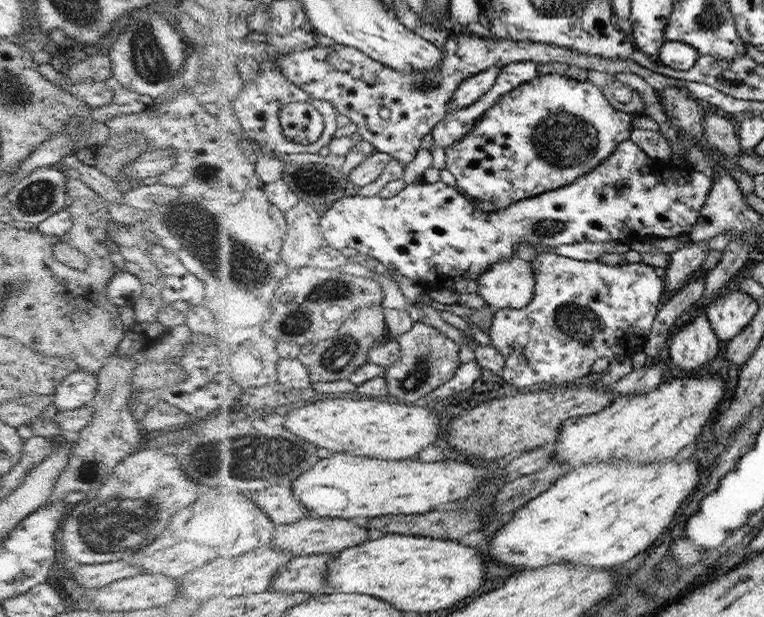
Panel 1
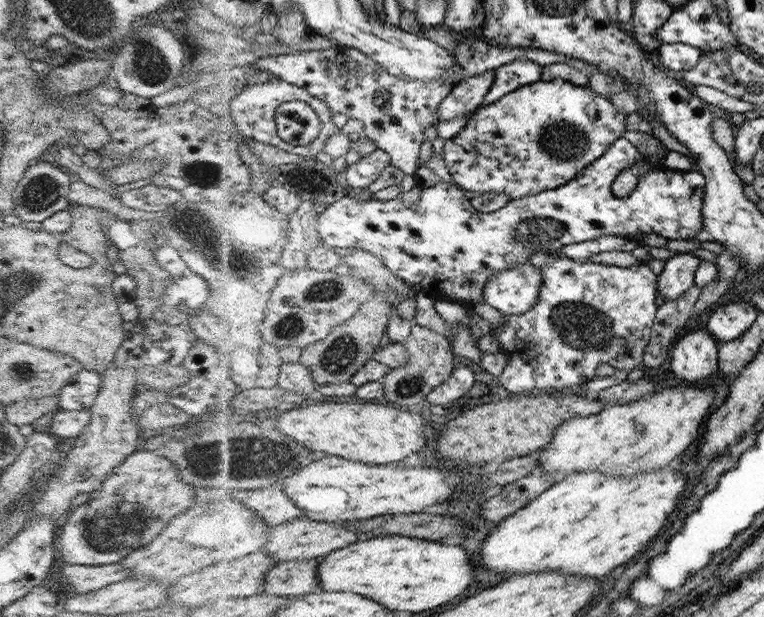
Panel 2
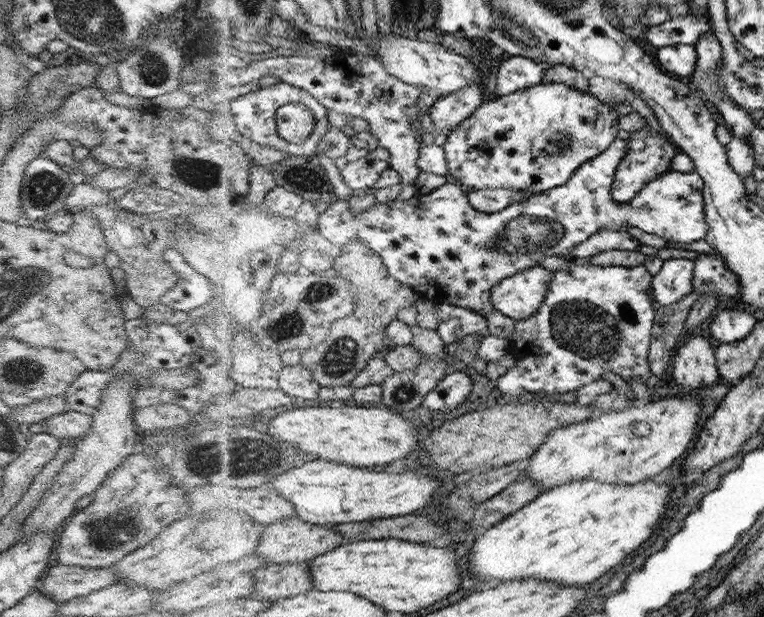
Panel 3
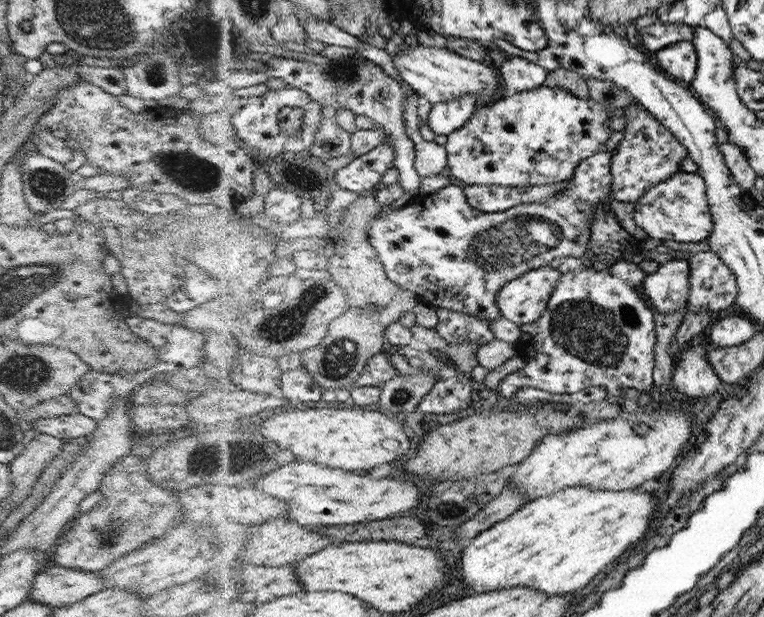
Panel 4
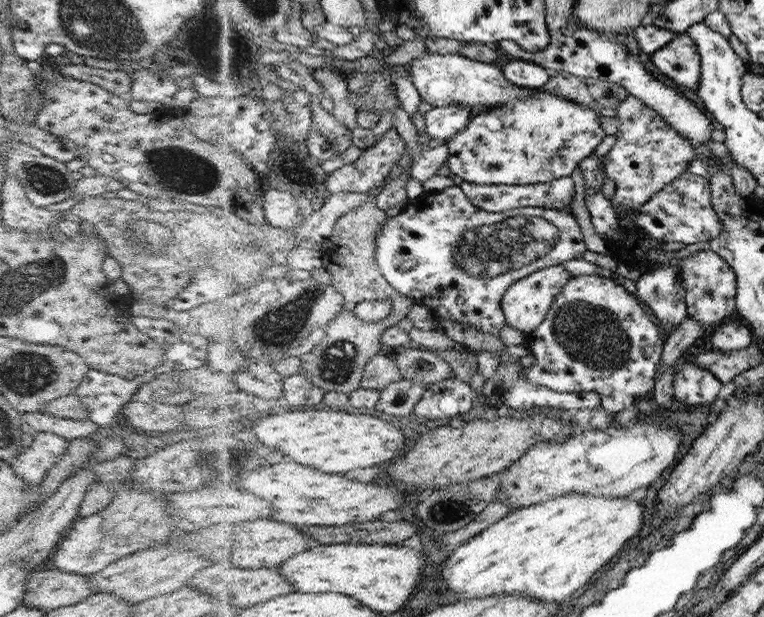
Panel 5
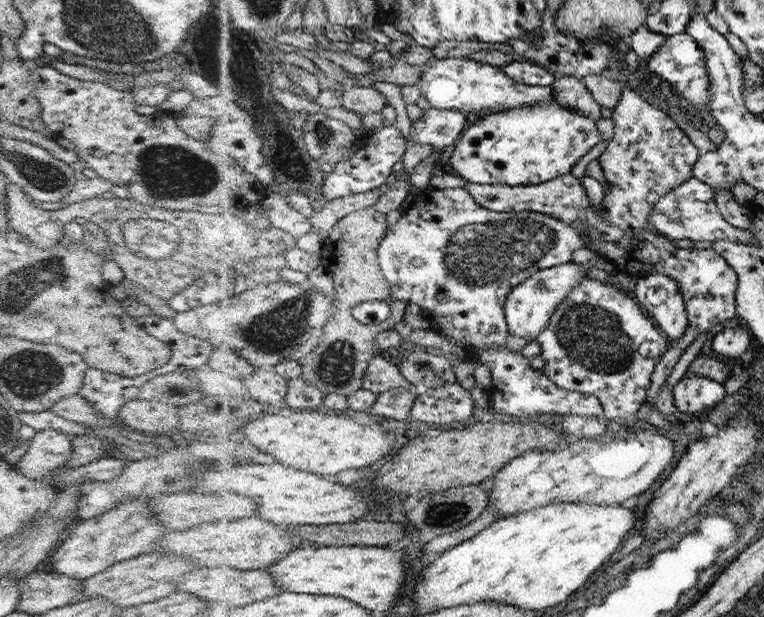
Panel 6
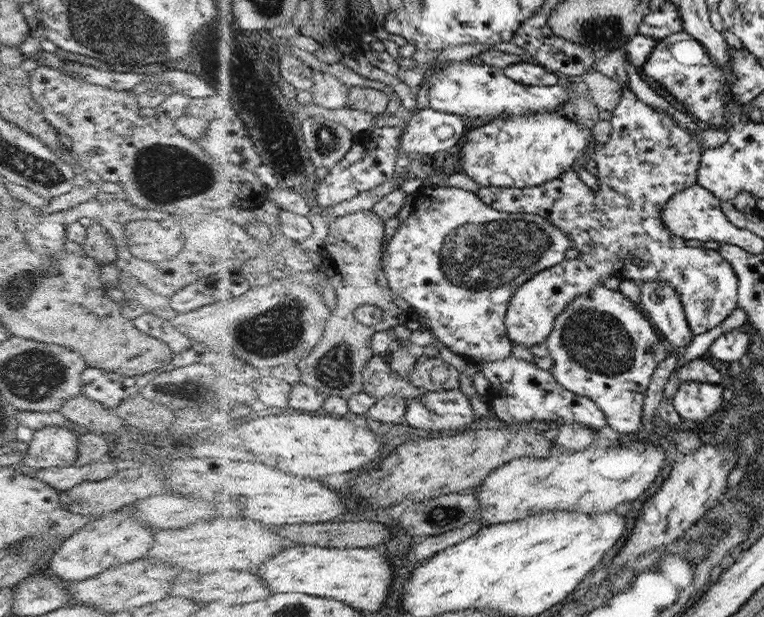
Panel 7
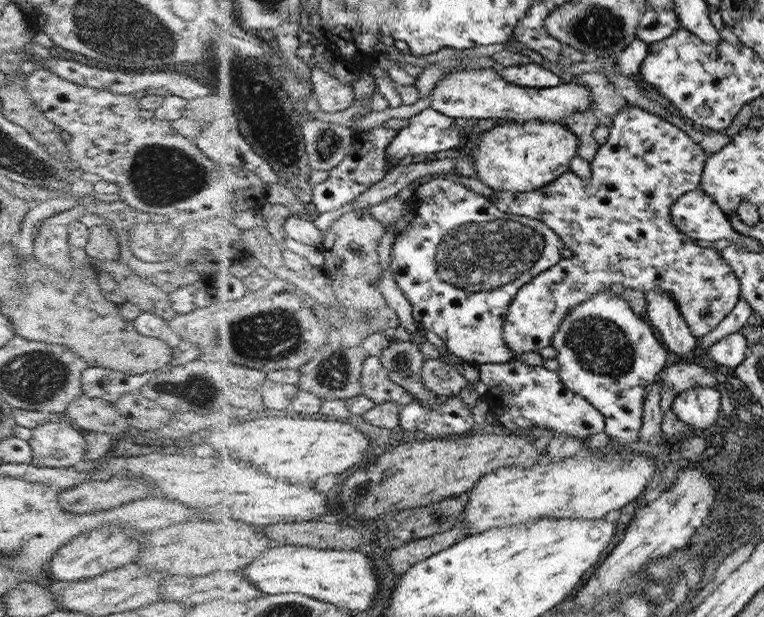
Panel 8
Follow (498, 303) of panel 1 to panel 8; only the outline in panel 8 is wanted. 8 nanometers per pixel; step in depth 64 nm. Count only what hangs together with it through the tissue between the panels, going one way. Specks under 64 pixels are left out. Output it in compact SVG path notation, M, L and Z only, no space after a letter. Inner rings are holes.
M627 103L612 116L610 134L605 144L599 145L591 162L592 177L585 179L569 171L546 187L530 192L501 192L496 190L489 200L492 205L506 213L531 217L543 221L555 229L565 243L565 248L573 253L572 258L547 271L536 275L526 284L510 304L503 337L512 349L512 359L520 353L540 352L552 343L552 337L559 331L560 323L566 319L568 311L576 305L610 289L612 284L638 289L647 293L660 289L672 294L683 313L684 321L697 337L710 334L727 319L736 304L742 300L742 286L739 277L723 256L713 248L698 248L692 237L679 229L671 216L671 208L680 196L700 188L706 153L688 134L662 117Z

